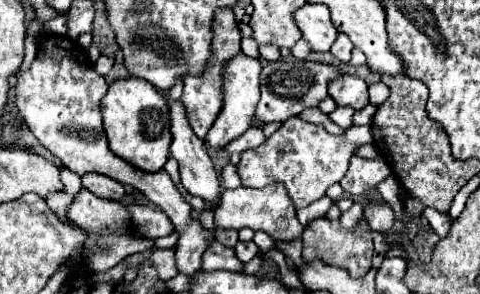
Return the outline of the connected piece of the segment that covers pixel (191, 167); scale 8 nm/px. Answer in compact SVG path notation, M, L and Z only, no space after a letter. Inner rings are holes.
M162 93L170 105L170 117L172 117L172 145L170 145L170 153L172 157L180 163L180 177L182 177L182 185L190 195L202 197L204 201L208 201L214 207L218 207L218 197L222 197L222 183L220 177L204 149L204 143L194 135L194 131L190 129L190 123L186 119L184 113L184 105L182 101L172 101L166 93Z

